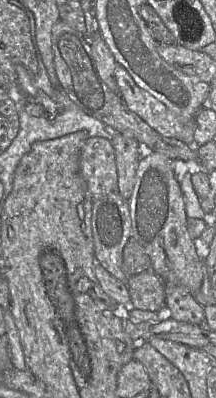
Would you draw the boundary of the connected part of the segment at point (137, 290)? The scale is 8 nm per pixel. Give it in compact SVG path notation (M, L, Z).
M152 270L129 277L126 286L134 308L158 312L166 307L164 281Z

